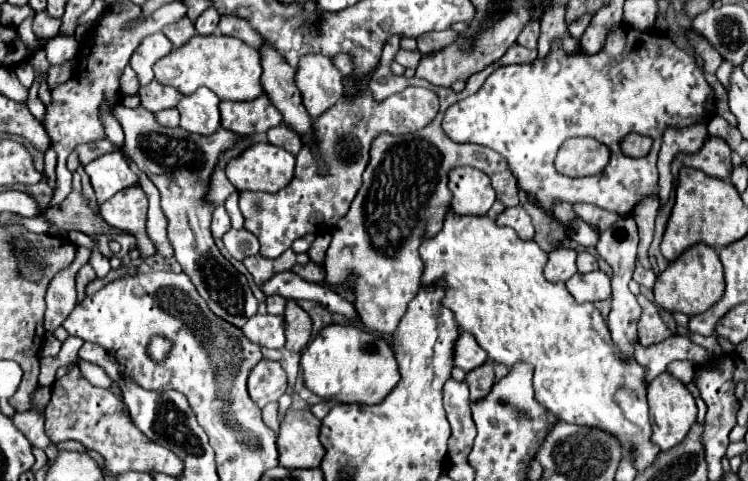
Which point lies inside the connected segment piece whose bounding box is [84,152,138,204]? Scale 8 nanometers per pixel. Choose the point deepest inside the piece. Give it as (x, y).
(109, 173)

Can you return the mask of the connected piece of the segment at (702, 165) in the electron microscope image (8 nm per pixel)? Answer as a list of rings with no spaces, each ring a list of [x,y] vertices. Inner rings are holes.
[[[708,136],[704,146],[694,154],[686,154],[686,152],[676,154],[676,160],[680,160],[684,166],[702,170],[704,174],[720,180],[730,180],[730,174],[732,174],[730,148],[726,140],[718,136]]]

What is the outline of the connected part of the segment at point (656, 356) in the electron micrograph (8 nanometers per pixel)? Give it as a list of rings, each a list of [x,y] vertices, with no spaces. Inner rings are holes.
[[[670,336],[650,348],[640,348],[640,344],[634,344],[634,352],[634,358],[648,368],[648,382],[656,378],[656,374],[664,372],[672,360],[694,360],[696,364],[708,360],[706,350],[692,344],[684,336]]]

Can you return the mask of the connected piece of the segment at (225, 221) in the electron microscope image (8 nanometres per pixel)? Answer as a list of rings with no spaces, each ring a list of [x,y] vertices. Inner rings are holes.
[[[218,206],[212,216],[212,236],[222,238],[230,230],[230,216],[224,206]]]

